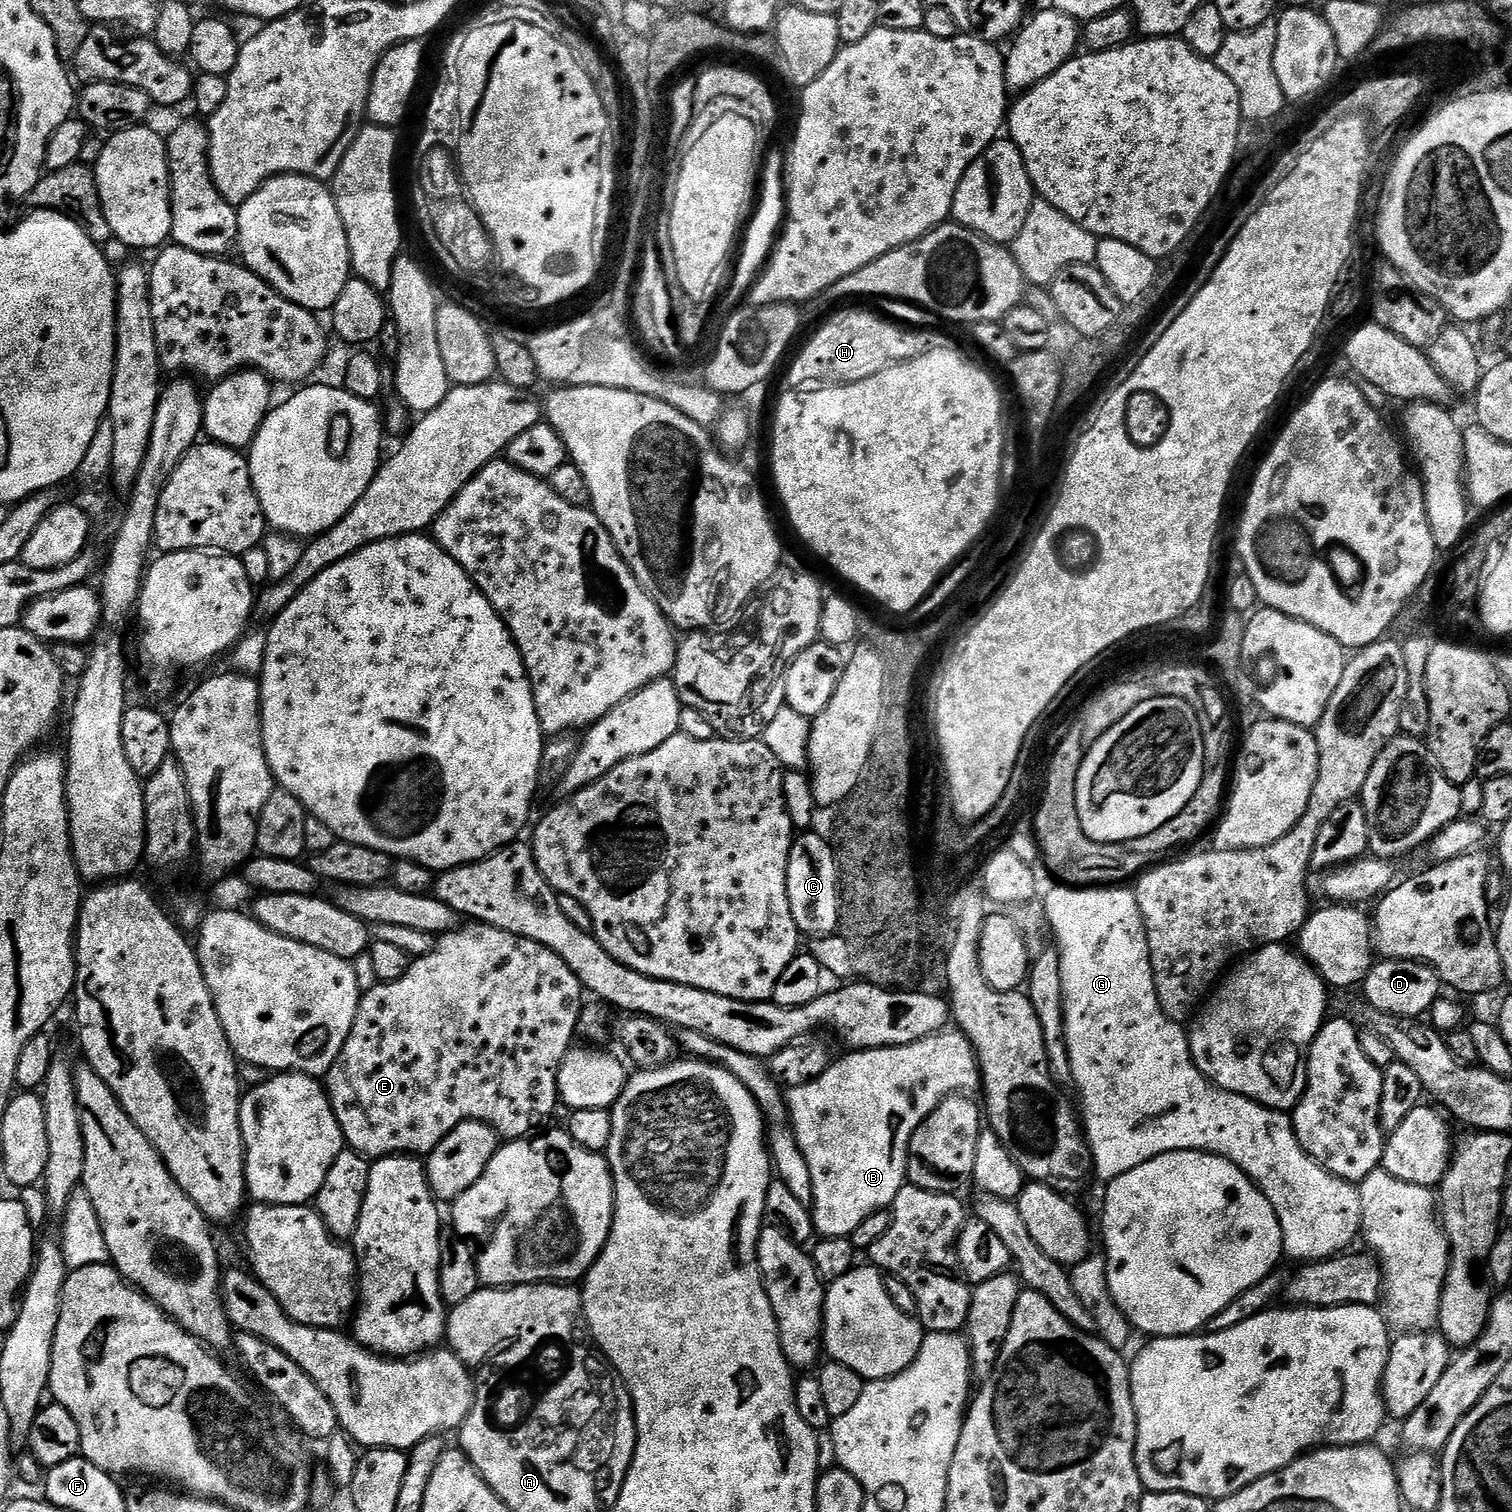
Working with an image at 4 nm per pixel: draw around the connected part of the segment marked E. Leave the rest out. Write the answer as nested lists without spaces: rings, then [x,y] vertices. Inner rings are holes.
[[[468,922],[465,925],[465,928],[463,925],[456,927],[453,932],[445,932],[433,943],[425,956],[415,957],[409,963],[406,974],[398,978],[398,982],[373,983],[373,988],[369,992],[367,989],[361,995],[350,1038],[346,1038],[334,1066],[330,1066],[326,1077],[326,1091],[328,1101],[338,1118],[338,1126],[344,1135],[344,1143],[358,1155],[367,1156],[369,1161],[381,1160],[383,1156],[427,1157],[428,1153],[434,1150],[434,1146],[438,1146],[438,1142],[442,1142],[442,1138],[446,1138],[446,1134],[454,1130],[454,1126],[467,1120],[489,1124],[501,1141],[522,1140],[543,1129],[549,1123],[547,1120],[556,1112],[559,1068],[569,1049],[573,1047],[572,1039],[577,1039],[576,1027],[580,1009],[586,1000],[585,990],[578,982],[574,970],[570,970],[570,966],[566,966],[566,962],[562,962],[562,958],[558,958],[554,950],[542,946],[542,942],[534,942],[530,938],[498,930],[489,924]]]

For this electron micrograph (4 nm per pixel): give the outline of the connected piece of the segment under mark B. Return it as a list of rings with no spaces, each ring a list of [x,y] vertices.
[[[945,1030],[936,1032],[930,1038],[922,1038],[913,1044],[903,1044],[893,1048],[865,1048],[863,1050],[852,1050],[849,1056],[833,1059],[828,1069],[823,1072],[817,1080],[809,1084],[803,1084],[797,1088],[788,1088],[786,1092],[787,1108],[790,1117],[790,1127],[797,1144],[809,1163],[810,1178],[813,1180],[813,1190],[818,1197],[820,1216],[818,1212],[818,1232],[821,1237],[825,1236],[847,1236],[851,1237],[854,1230],[862,1225],[866,1219],[876,1212],[891,1209],[894,1198],[898,1198],[898,1190],[902,1190],[908,1179],[908,1147],[914,1130],[928,1115],[936,1109],[948,1096],[953,1094],[972,1094],[981,1087],[980,1064],[976,1061],[976,1049],[972,1043],[958,1030]]]

